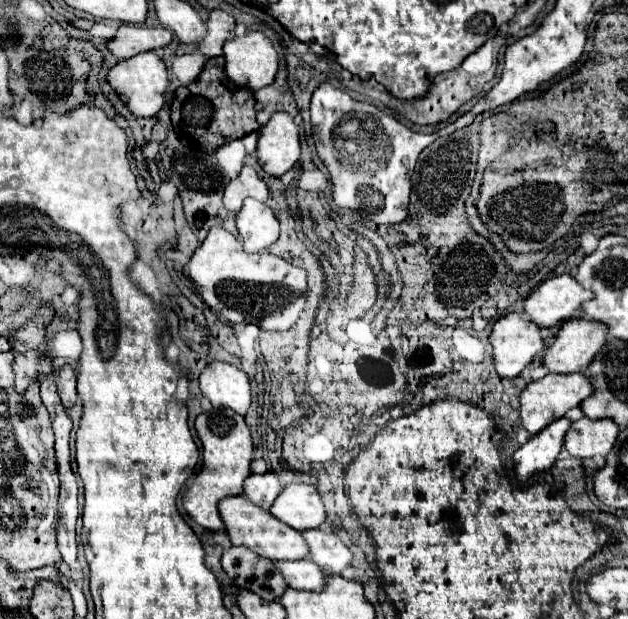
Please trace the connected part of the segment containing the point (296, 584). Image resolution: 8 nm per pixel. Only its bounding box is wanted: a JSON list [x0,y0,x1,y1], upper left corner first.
[277,558,325,592]

